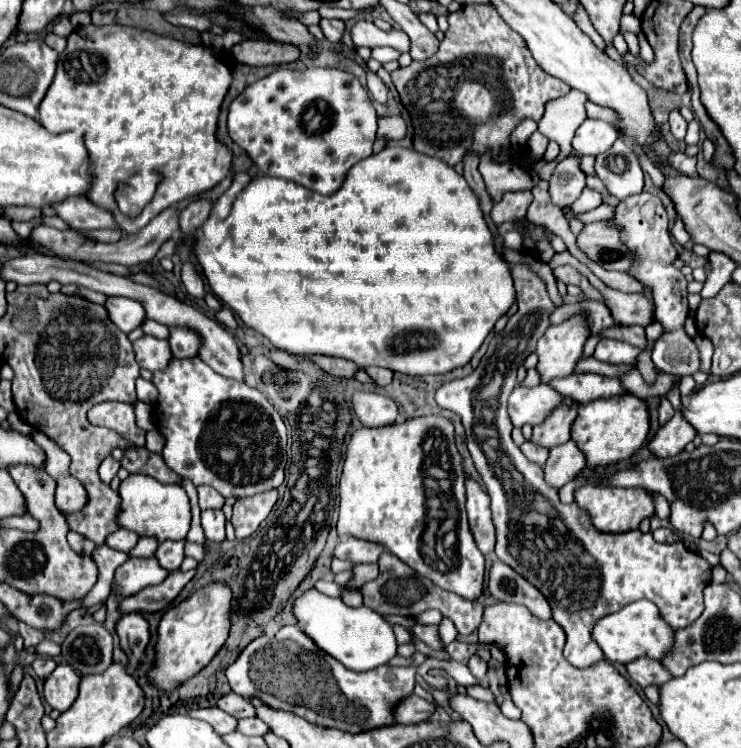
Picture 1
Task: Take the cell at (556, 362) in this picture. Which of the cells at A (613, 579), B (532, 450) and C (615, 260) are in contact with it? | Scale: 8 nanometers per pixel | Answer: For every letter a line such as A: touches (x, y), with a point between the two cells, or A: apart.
A: touches (540, 337)
B: apart
C: apart

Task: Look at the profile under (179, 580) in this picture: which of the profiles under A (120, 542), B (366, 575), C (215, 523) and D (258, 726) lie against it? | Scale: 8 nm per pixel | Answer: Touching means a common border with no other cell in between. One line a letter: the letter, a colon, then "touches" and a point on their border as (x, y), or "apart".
A: apart
B: apart
C: apart
D: apart

